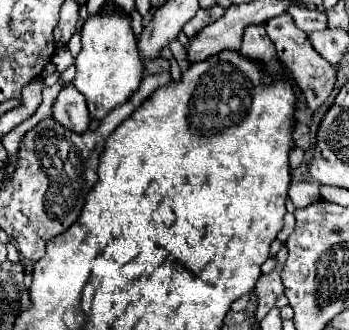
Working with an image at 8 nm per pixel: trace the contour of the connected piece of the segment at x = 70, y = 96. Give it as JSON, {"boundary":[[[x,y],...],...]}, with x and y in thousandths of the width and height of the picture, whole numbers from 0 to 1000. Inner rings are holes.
{"boundary":[[[209,255],[181,267],[152,315],[152,358],[175,370],[192,394],[209,394],[215,406],[249,400],[255,388],[255,339],[244,321],[244,297],[215,273]]]}

